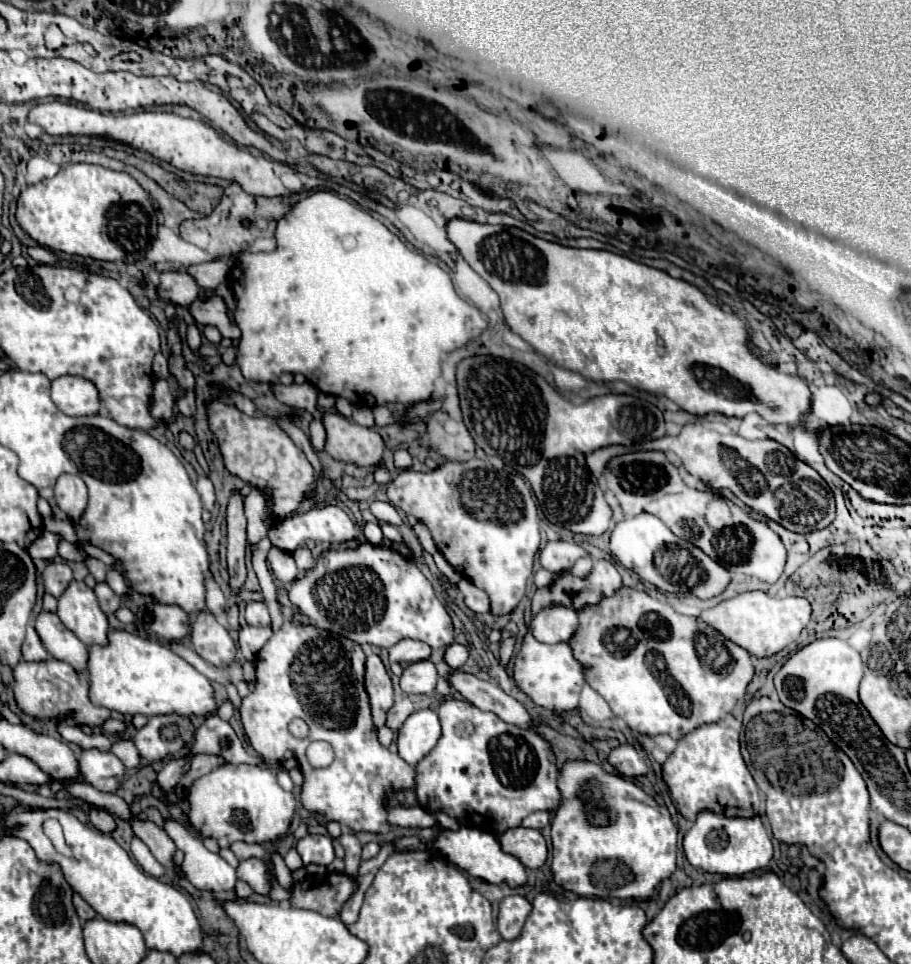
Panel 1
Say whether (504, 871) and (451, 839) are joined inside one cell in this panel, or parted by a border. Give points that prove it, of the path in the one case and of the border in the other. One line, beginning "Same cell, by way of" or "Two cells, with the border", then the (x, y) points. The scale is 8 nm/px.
Same cell, by way of (496, 865)

